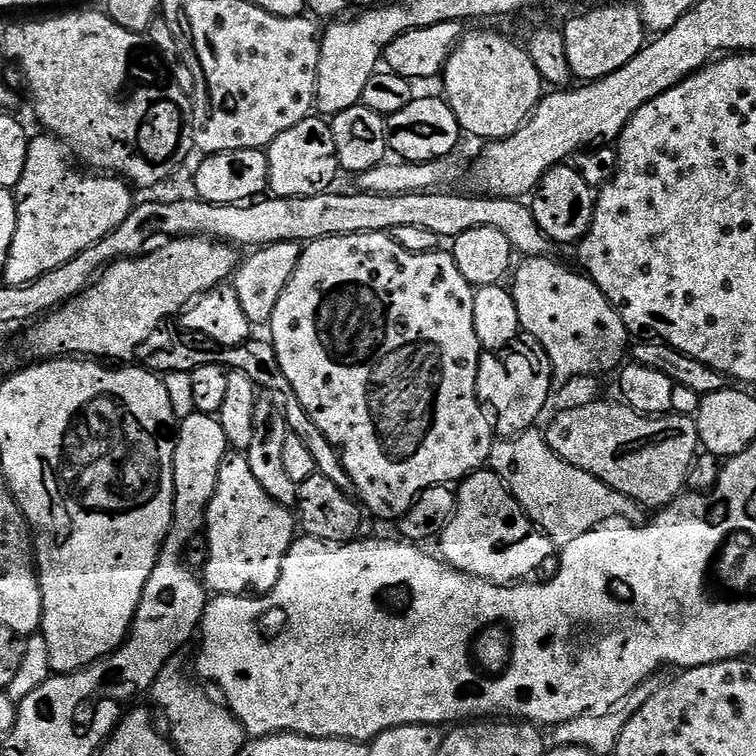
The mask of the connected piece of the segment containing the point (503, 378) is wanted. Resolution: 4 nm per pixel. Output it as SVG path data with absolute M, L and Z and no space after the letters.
M520 344L502 352L484 352L481 355L476 393L483 414L497 437L508 439L529 431L550 396L552 384L552 364L540 349L532 350Z

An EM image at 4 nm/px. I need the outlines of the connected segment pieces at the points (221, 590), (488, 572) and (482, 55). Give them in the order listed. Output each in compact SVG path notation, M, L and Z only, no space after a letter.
M230 450L222 458L222 466L218 470L218 486L214 490L214 498L208 507L206 517L206 539L208 541L208 561L205 562L202 569L202 583L209 593L217 596L247 596L249 594L263 594L274 590L274 586L278 586L278 578L282 574L282 562L286 558L286 554L290 550L293 540L298 536L298 520L294 515L293 509L286 504L274 502L274 498L270 498L270 494L266 494L266 490L262 490L262 485L258 483L258 478L254 478L254 473L248 465L248 457L245 453Z
M481 470L464 477L455 489L456 513L440 533L438 545L439 555L445 564L465 572L467 576L477 576L479 580L488 580L491 584L513 585L529 579L531 572L536 572L548 559L553 559L554 545L549 536L545 536L533 524L530 517L522 510L522 506L508 492L508 487L497 478L491 470Z
M468 32L460 37L456 49L444 63L442 81L448 105L454 110L461 129L472 136L477 136L480 142L504 140L523 126L536 110L542 95L542 81L538 70L534 70L534 62L530 62L527 51L520 48L512 40L499 36L496 32Z

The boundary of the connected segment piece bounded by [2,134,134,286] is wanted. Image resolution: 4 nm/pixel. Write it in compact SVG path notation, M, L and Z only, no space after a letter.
M40 134L37 140L35 137L29 143L26 170L22 170L22 178L14 190L18 226L14 230L14 242L10 246L6 270L2 274L3 283L10 286L22 286L26 282L34 282L34 278L70 262L70 258L82 254L82 250L106 238L106 234L122 226L122 222L126 222L126 218L132 213L133 189L125 181L108 174L75 172L68 165L67 159L69 160L69 157L66 155L65 145L51 134Z

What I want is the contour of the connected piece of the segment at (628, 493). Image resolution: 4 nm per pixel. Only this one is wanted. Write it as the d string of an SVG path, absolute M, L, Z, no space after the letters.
M596 400L593 404L580 404L577 408L568 408L560 412L546 428L548 445L570 466L586 470L606 486L620 492L626 498L639 504L641 509L659 510L671 504L685 491L688 469L698 455L701 447L696 421L691 416L665 414L662 416L641 416L623 402L611 404L608 400Z

